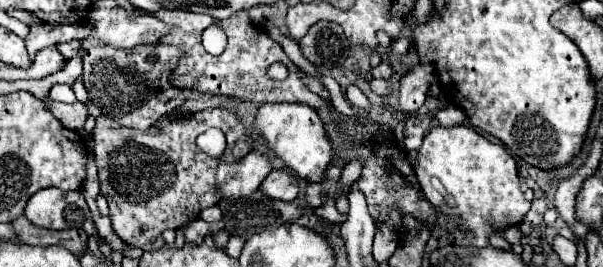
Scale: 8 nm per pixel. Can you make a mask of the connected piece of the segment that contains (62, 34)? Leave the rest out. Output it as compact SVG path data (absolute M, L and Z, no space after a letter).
M37 23L31 27L29 33L29 57L33 59L35 53L47 45L63 43L63 41L73 41L73 39L87 39L91 33L91 27L87 25L47 25L47 23Z

